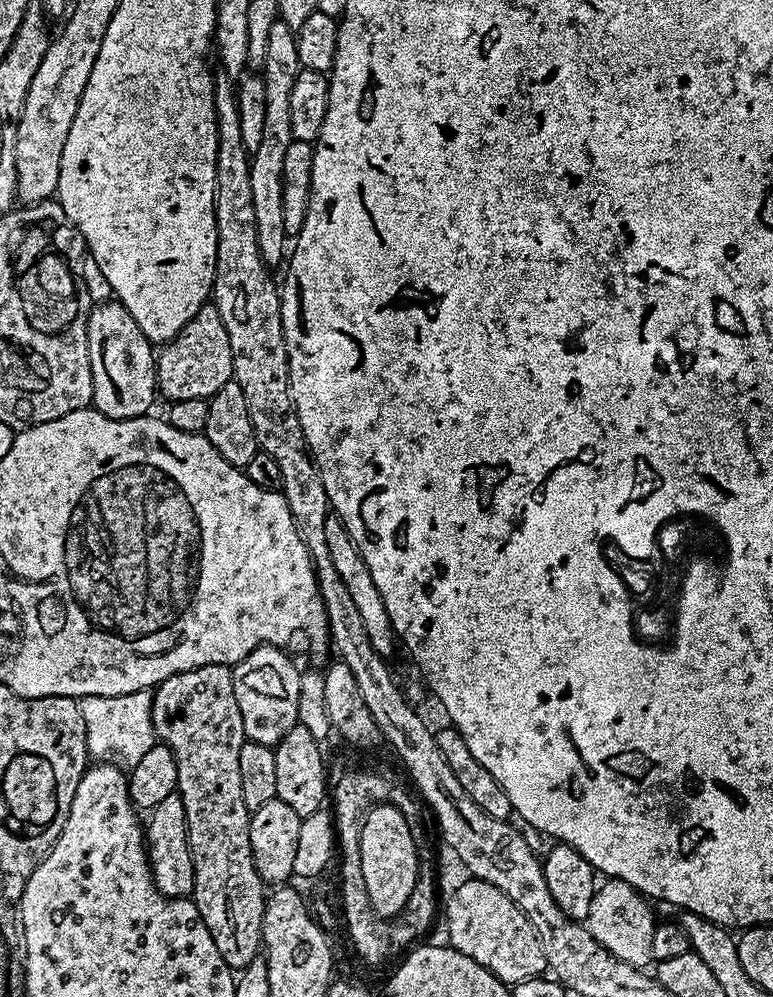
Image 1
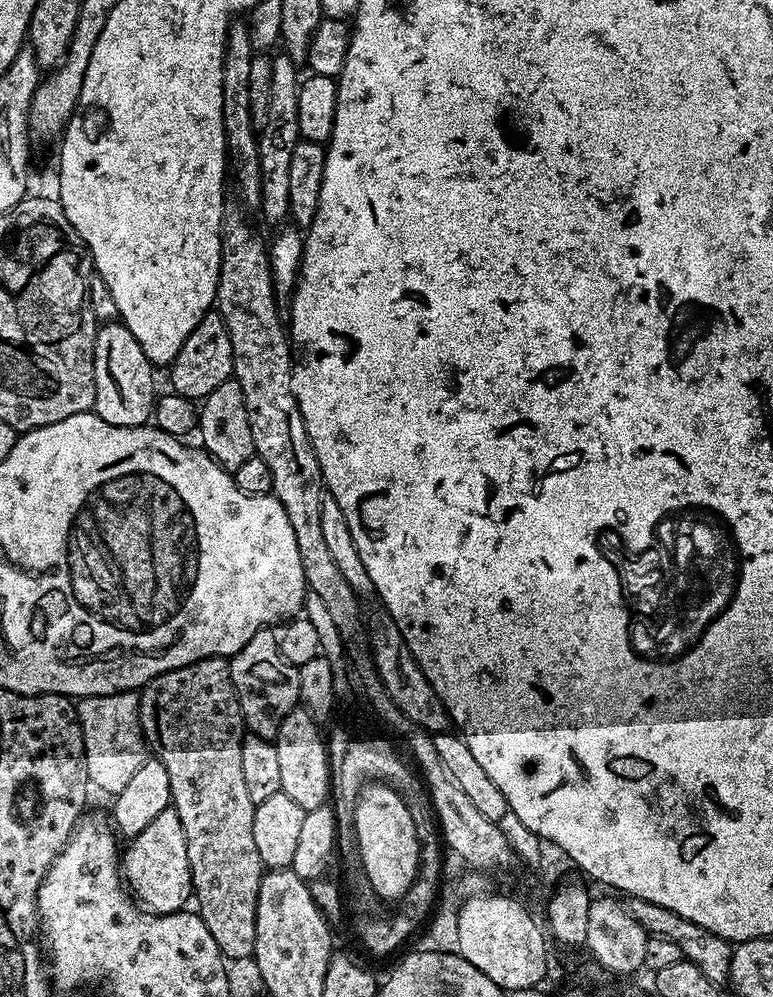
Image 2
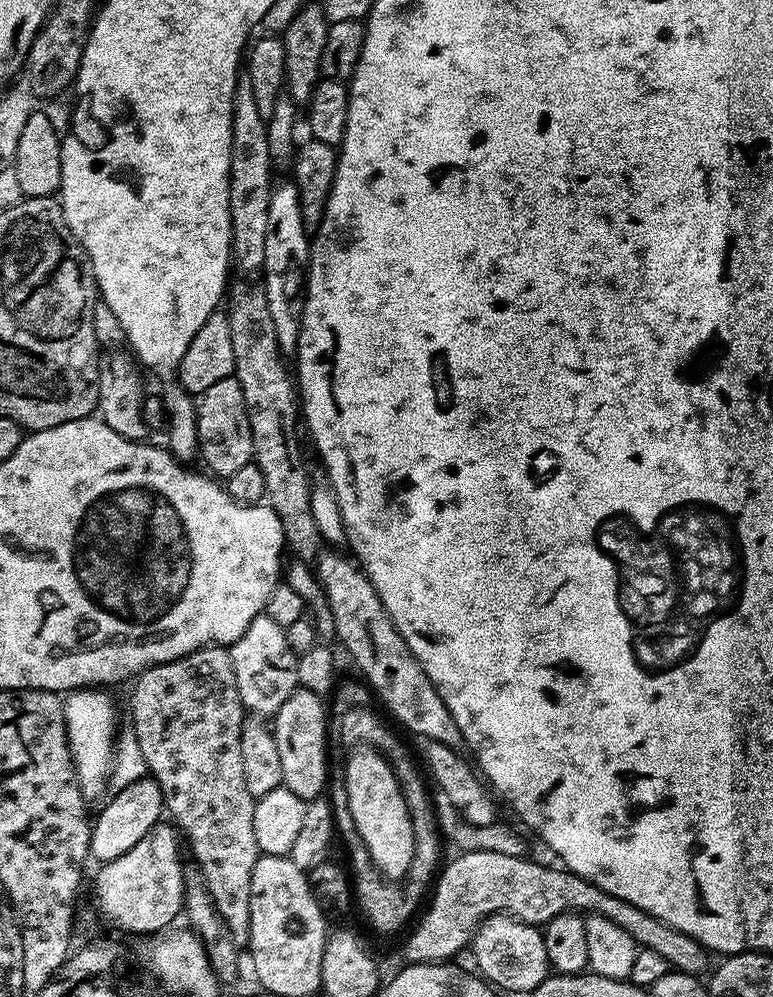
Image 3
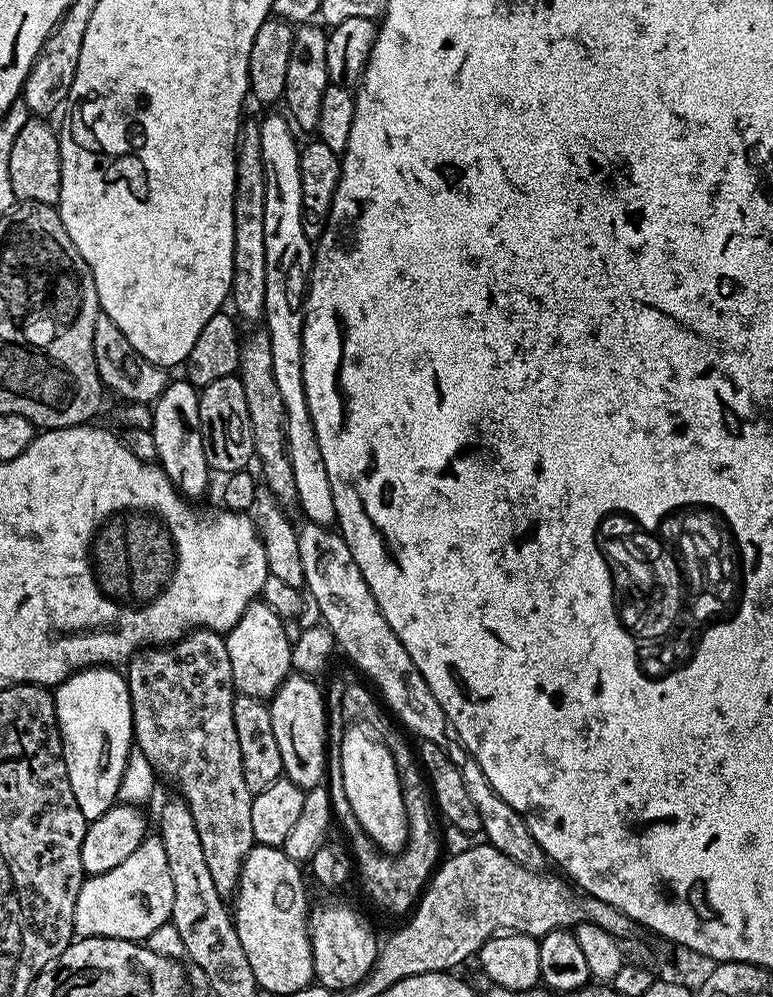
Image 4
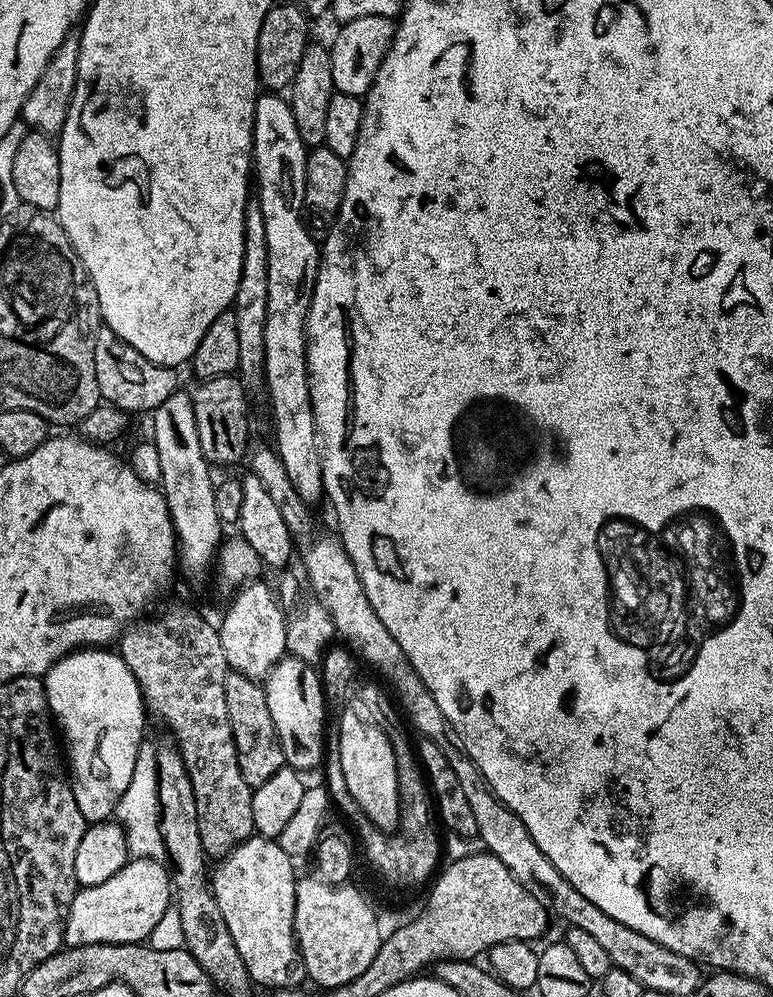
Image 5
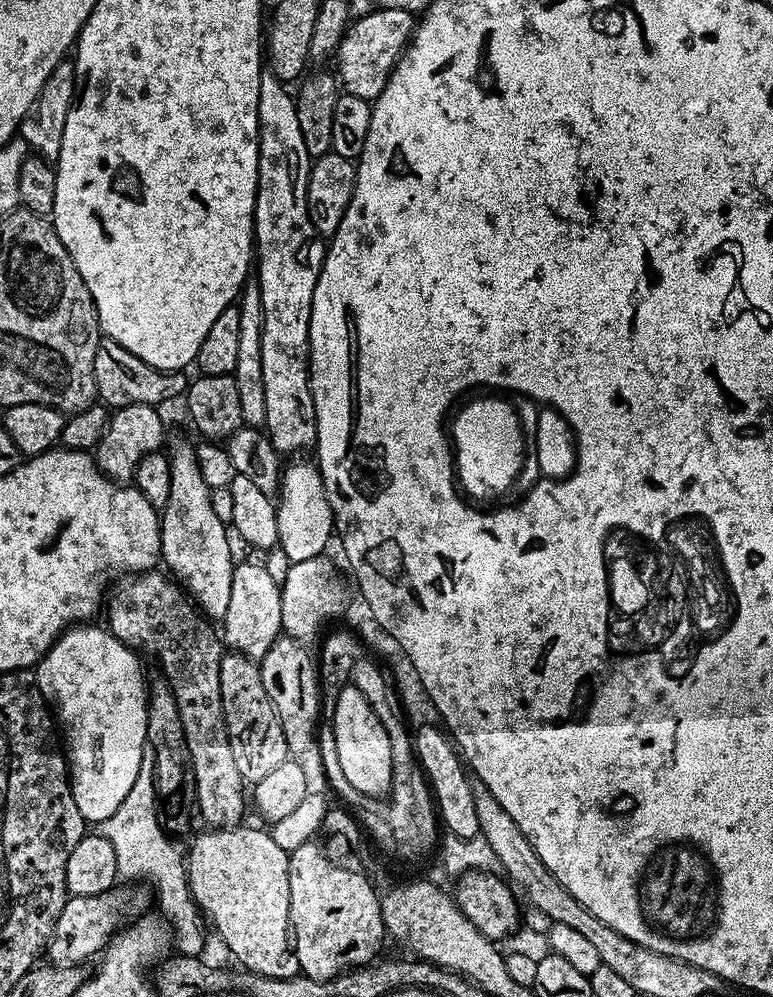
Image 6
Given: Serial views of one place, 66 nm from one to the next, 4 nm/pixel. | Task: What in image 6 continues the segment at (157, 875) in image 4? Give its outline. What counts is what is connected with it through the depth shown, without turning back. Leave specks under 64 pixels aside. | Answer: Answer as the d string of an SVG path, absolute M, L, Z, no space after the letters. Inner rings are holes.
M113 887L112 891L103 892L97 896L69 896L66 906L62 906L62 914L58 914L58 922L54 922L52 937L48 940L46 956L47 959L52 959L49 961L53 965L81 965L87 956L94 955L93 957L95 957L111 941L118 925L121 923L119 920L123 916L132 918L147 909L144 907L148 904L149 893L143 887L120 887Z

